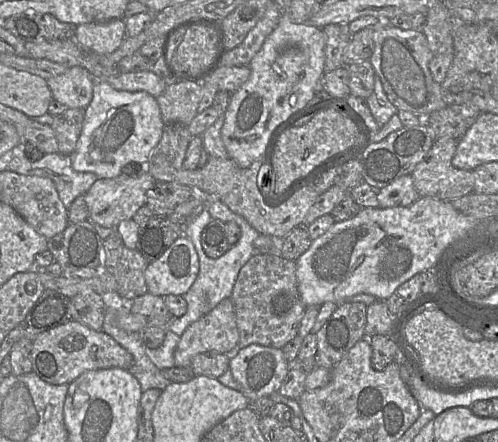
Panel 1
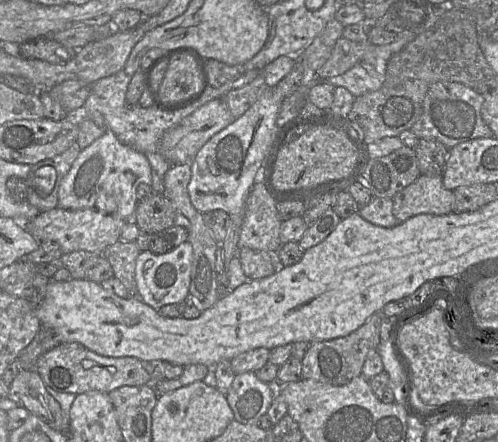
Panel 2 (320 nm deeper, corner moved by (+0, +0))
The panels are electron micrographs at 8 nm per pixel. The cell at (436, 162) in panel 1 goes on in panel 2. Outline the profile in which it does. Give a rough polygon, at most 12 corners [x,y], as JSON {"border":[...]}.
{"border":[[421,174],[393,198],[399,223],[453,212],[442,175]]}

